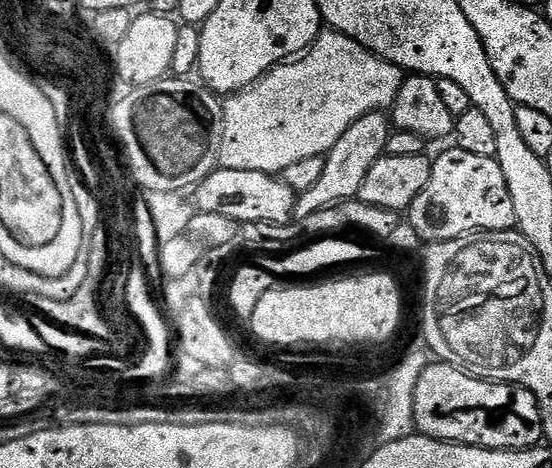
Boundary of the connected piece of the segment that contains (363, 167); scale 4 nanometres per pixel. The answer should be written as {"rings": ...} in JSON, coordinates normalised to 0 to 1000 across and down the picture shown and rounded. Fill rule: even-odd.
{"rings":[[[696,235],[674,237],[641,259],[636,276],[629,276],[629,284],[621,284],[621,293],[607,301],[607,310],[589,333],[585,378],[578,378],[576,391],[565,404],[540,415],[531,468],[582,459],[594,442],[609,444],[627,429],[645,427],[652,419],[654,397],[665,380],[665,368],[672,363],[672,353],[679,353],[679,344],[687,344],[697,329],[707,286],[708,254]]]}

